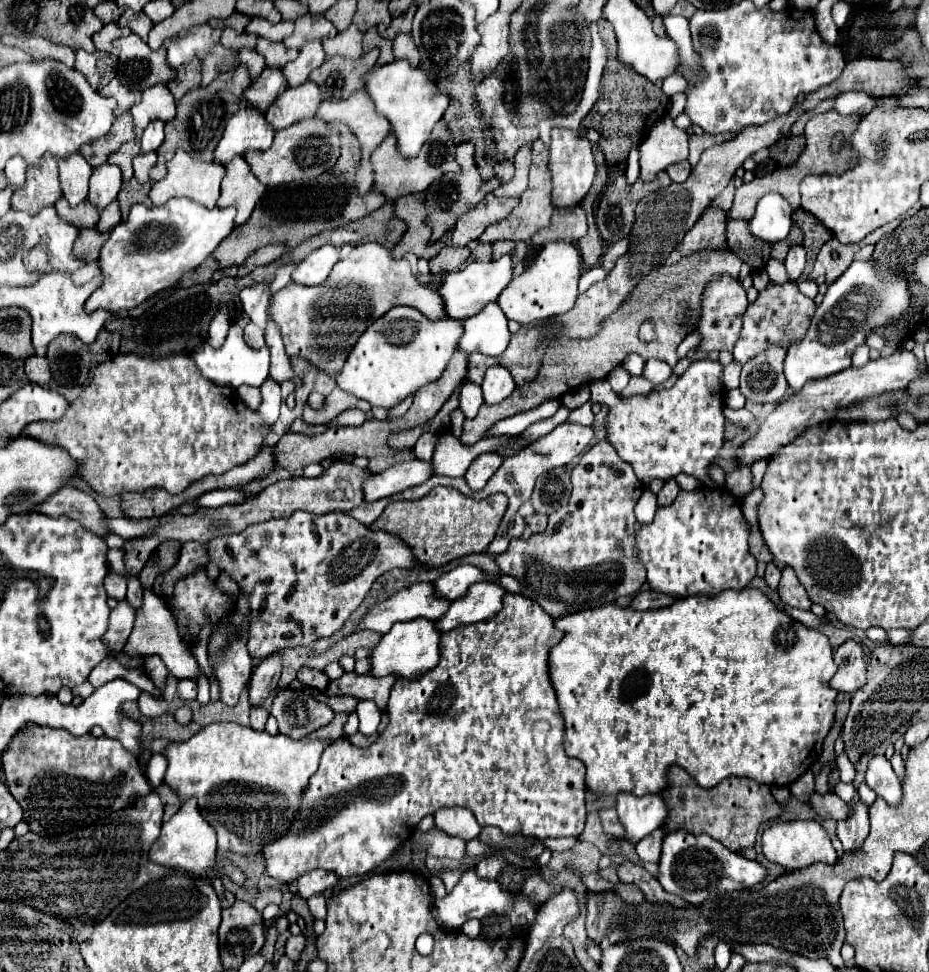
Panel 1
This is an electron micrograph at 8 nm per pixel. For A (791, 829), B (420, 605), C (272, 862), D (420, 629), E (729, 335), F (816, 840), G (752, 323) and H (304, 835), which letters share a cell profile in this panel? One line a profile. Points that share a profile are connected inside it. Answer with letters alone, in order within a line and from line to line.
A F
B
C H
D
E
G

